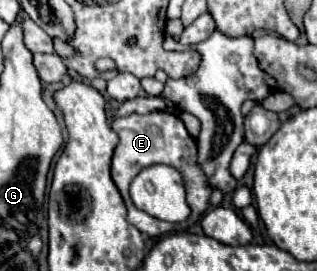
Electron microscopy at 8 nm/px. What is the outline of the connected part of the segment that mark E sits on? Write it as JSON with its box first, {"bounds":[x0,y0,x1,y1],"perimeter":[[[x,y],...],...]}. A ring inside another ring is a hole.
{"bounds":[112,111,212,237],"perimeter":[[[152,111],[152,113],[146,113],[146,115],[132,113],[132,115],[126,115],[126,117],[116,117],[112,121],[112,129],[120,137],[120,143],[116,145],[114,157],[112,157],[112,179],[114,179],[114,185],[118,187],[124,203],[126,203],[128,221],[136,229],[140,229],[142,233],[146,233],[150,237],[160,237],[164,233],[178,233],[178,231],[184,231],[190,225],[194,225],[208,211],[212,187],[208,183],[206,173],[198,165],[198,145],[196,145],[196,139],[190,137],[190,133],[186,131],[186,127],[180,121],[180,117],[176,117],[172,113],[166,113],[166,111]],[[154,163],[172,165],[172,167],[176,167],[182,173],[182,177],[186,181],[186,203],[192,209],[192,213],[190,213],[190,217],[186,221],[182,221],[182,223],[166,223],[166,221],[150,217],[148,213],[142,213],[140,209],[134,207],[134,203],[132,203],[132,199],[128,195],[128,187],[130,187],[132,179],[144,167],[154,165]]]}

